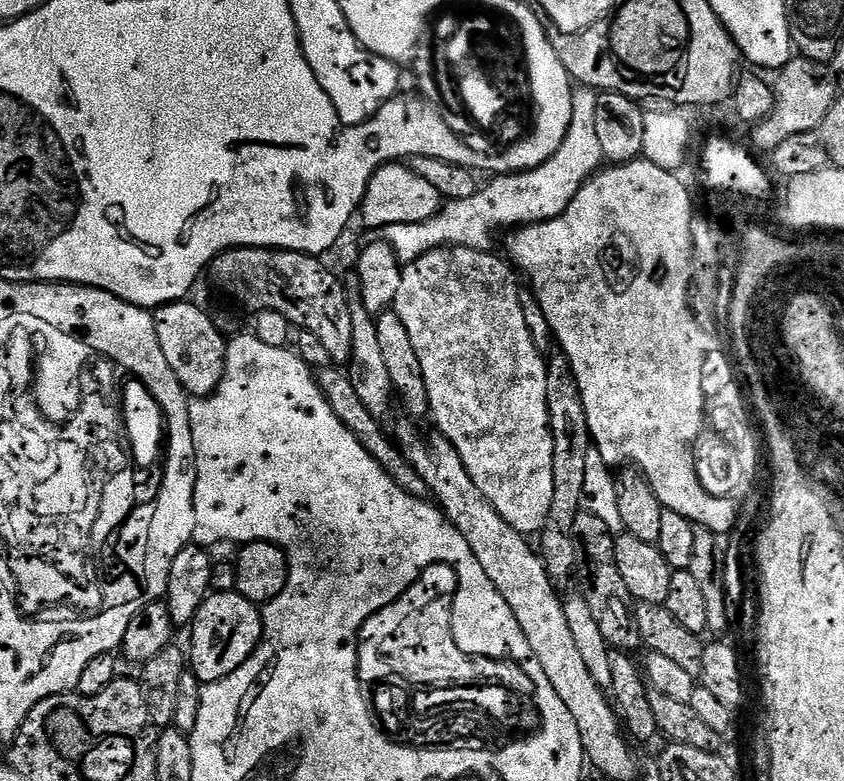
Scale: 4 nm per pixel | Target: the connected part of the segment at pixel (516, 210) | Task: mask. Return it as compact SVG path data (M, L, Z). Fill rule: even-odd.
M580 86L577 87L573 91L573 98L574 98L574 114L571 115L571 124L570 130L567 132L566 138L563 139L562 146L552 155L551 159L544 163L540 167L536 167L534 171L524 171L524 172L516 172L516 173L499 173L492 178L492 182L490 185L484 187L479 187L475 192L471 194L466 194L463 196L455 197L454 200L450 203L448 201L441 207L441 209L435 213L431 218L427 219L424 222L420 223L400 223L400 224L390 224L387 227L381 229L380 236L381 239L384 240L385 243L391 245L391 247L396 252L396 257L399 262L403 265L407 265L412 261L415 261L417 258L421 257L422 255L428 253L428 251L432 251L432 249L447 247L447 246L464 246L470 249L476 249L478 251L489 252L491 251L494 246L494 236L493 233L497 230L498 227L506 228L508 226L514 226L513 228L521 228L524 227L525 224L539 224L542 221L553 220L555 217L561 216L570 202L577 196L578 190L581 188L582 184L585 183L592 175L595 175L599 166L596 161L602 158L600 147L598 146L598 138L596 136L596 123L594 122L594 114L597 110L597 98L598 94L595 89L591 89L587 86Z

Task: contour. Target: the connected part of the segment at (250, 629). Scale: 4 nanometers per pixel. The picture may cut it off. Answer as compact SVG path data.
M213 591L197 610L190 631L190 670L197 676L201 685L213 684L234 674L234 670L238 670L249 660L263 637L264 621L261 609L239 592Z

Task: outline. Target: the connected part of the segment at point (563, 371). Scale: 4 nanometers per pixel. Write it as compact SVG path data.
M559 346L553 347L547 353L546 363L546 406L548 407L548 421L552 427L554 438L554 498L550 502L550 514L546 514L544 529L539 532L538 551L543 559L545 568L553 581L560 582L563 576L570 577L577 571L576 554L574 548L574 522L578 518L584 498L583 487L586 483L586 454L593 451L592 437L588 434L586 422L586 406L582 406L582 394L578 390L578 378L574 378L574 370L568 361L568 355Z

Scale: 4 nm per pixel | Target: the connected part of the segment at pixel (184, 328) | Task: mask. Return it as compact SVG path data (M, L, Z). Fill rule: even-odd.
M188 303L163 304L161 308L155 309L154 319L158 330L158 342L162 346L162 354L166 354L166 362L170 362L170 370L174 370L174 374L180 379L180 384L189 397L199 398L212 395L212 391L222 378L226 336L219 331L211 315L208 317L198 305Z

